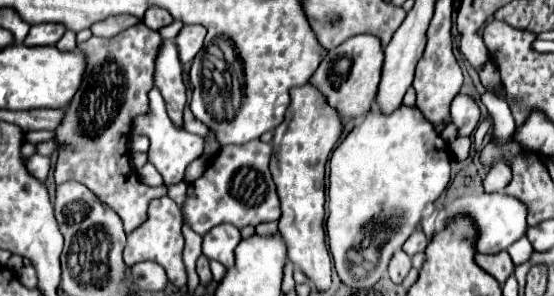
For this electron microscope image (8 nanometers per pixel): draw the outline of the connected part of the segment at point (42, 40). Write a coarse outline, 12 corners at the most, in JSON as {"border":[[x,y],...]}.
{"border":[[42,23],[30,27],[24,45],[56,45],[64,25]]}

